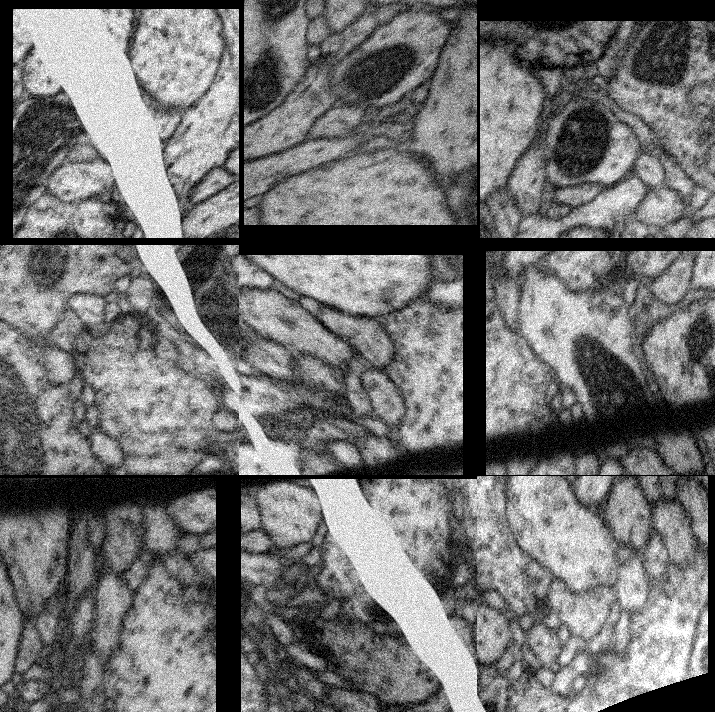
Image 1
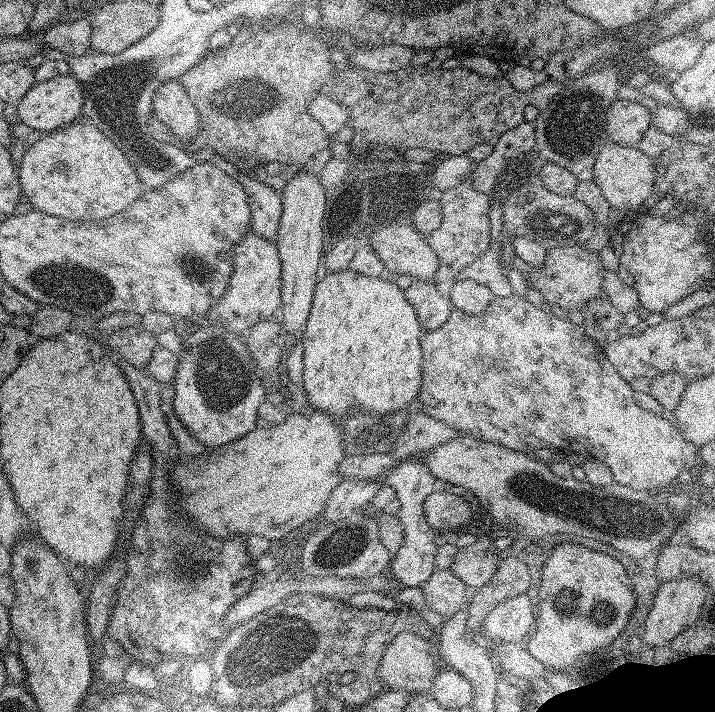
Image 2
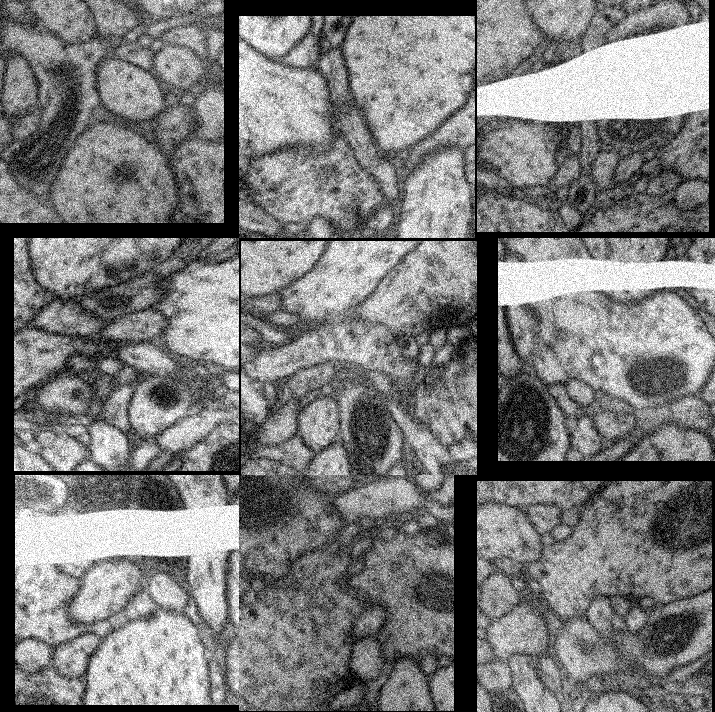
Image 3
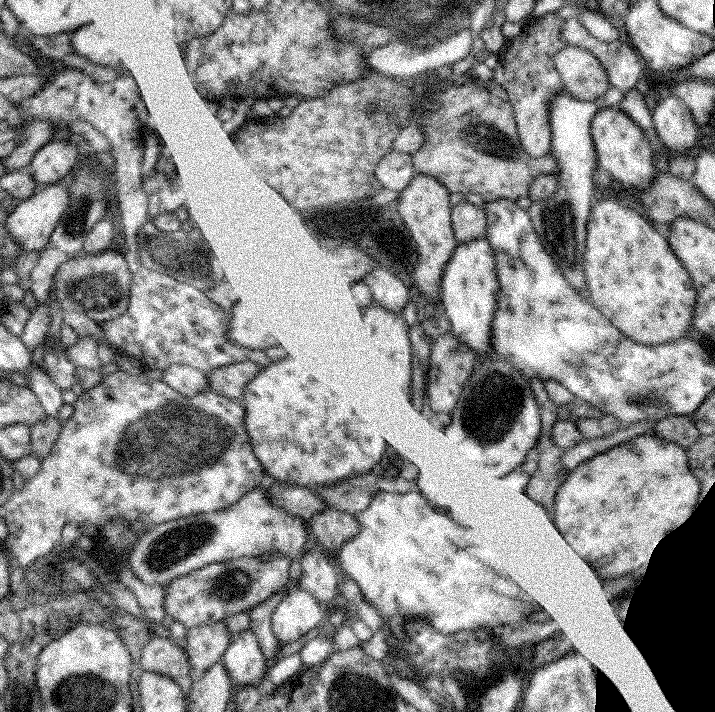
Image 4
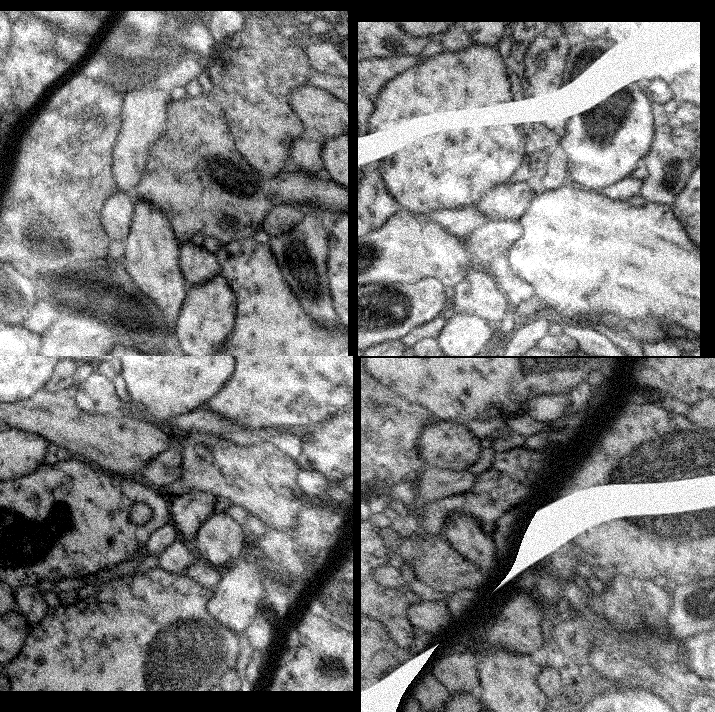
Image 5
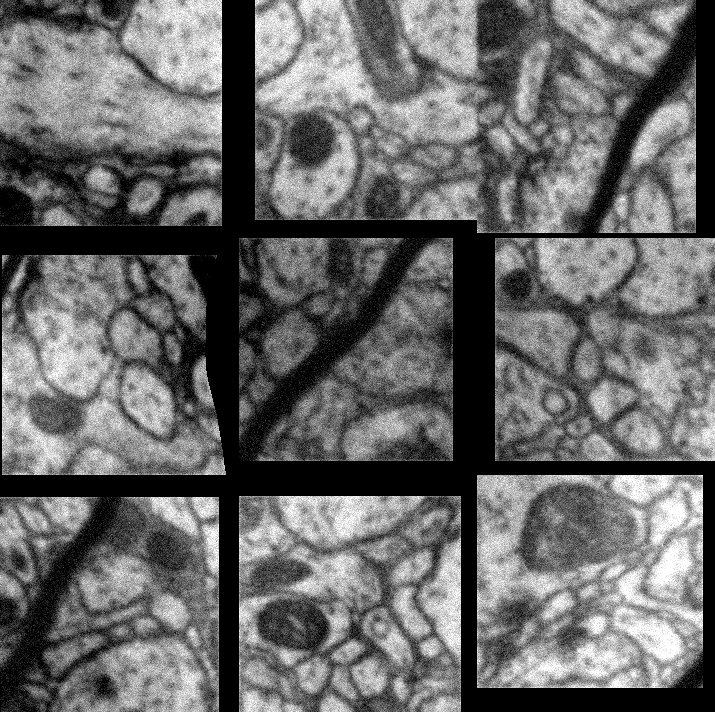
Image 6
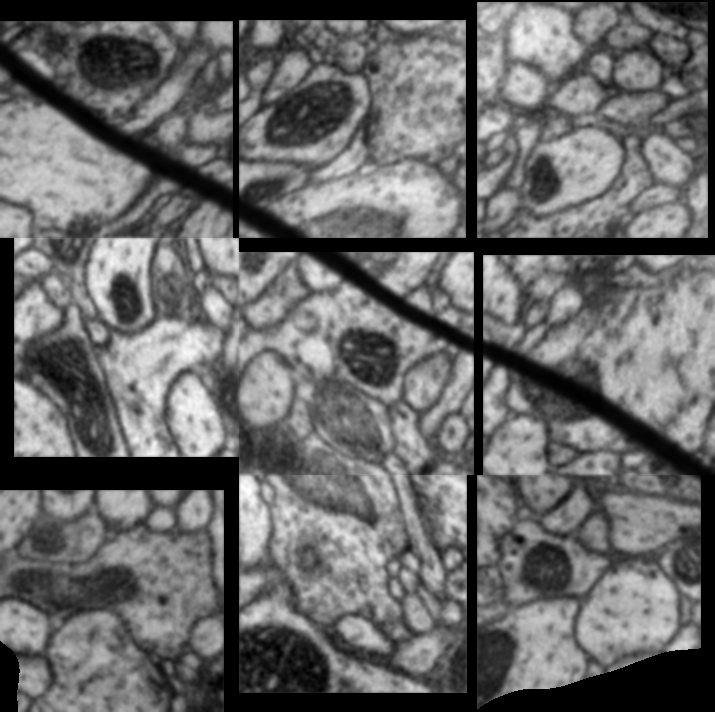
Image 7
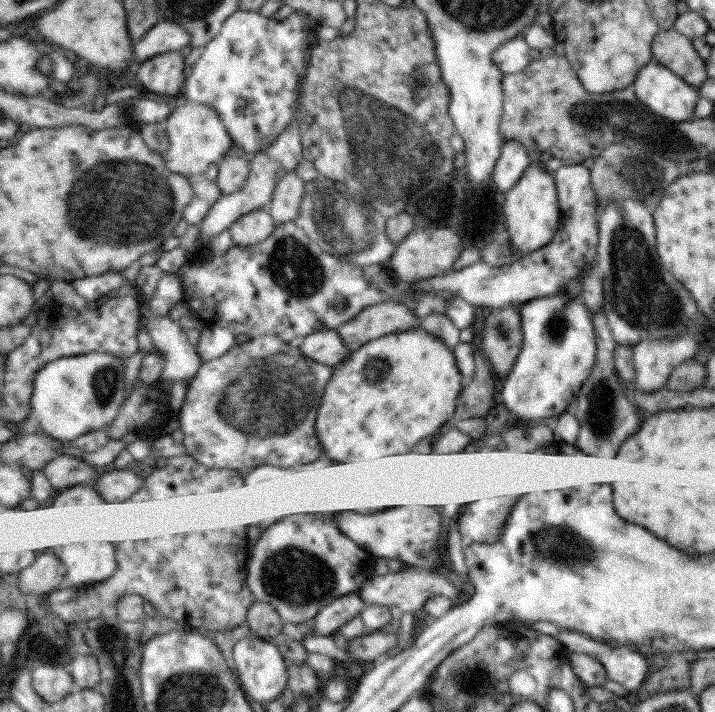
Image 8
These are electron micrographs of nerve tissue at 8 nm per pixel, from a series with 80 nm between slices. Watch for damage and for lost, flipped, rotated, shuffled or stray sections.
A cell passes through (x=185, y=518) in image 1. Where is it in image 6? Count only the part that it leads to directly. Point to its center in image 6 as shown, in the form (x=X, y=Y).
(x=640, y=433)

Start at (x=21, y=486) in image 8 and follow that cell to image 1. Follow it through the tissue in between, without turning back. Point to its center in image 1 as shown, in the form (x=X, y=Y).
(x=625, y=508)

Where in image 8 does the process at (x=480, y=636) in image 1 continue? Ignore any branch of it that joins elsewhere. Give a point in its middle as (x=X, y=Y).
(x=7, y=300)

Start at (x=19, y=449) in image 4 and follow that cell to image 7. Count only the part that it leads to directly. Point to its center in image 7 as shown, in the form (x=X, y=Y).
(x=503, y=206)

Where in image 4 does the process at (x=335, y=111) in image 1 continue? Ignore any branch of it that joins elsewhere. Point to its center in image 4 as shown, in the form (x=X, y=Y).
(x=451, y=364)

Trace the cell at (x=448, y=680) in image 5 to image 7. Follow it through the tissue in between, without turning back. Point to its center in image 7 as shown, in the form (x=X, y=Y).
(x=590, y=23)

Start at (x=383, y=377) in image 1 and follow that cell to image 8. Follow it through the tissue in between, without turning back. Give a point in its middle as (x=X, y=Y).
(x=326, y=347)

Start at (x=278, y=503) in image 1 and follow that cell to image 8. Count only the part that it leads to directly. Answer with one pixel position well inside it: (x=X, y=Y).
(x=198, y=137)

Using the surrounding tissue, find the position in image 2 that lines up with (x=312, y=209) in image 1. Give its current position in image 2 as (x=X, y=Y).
(x=347, y=307)

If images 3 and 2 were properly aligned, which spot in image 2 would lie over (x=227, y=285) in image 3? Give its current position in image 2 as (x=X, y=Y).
(x=264, y=457)

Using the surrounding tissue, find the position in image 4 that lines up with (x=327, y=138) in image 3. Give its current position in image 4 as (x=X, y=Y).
(x=465, y=606)

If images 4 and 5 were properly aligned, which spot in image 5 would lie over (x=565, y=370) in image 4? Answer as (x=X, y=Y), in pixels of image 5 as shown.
(x=671, y=73)

